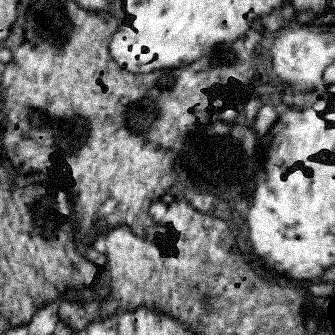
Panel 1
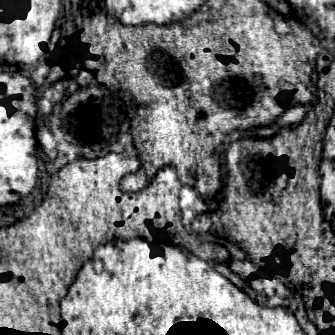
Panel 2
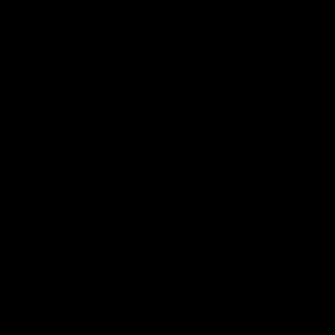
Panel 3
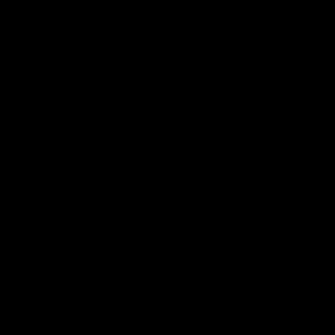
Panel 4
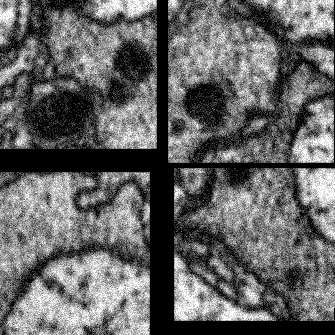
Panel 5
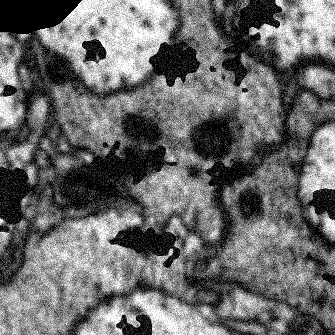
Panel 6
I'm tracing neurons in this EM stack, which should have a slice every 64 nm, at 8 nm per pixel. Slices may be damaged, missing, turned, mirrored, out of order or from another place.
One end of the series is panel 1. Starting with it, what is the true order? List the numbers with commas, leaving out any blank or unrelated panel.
1, 2, 5, 6

